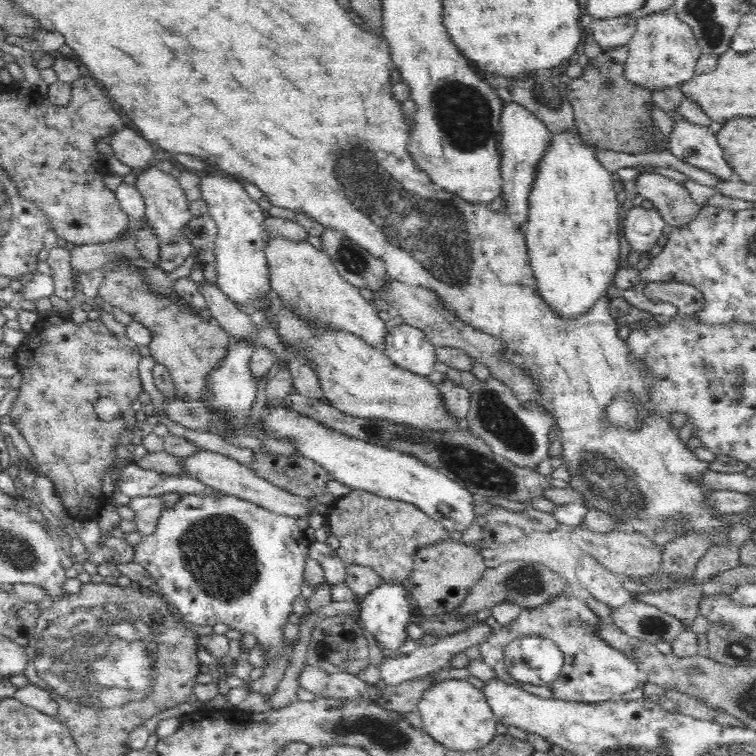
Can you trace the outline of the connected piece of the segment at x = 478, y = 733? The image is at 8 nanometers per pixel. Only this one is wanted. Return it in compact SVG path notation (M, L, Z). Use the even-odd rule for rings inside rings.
M447 679L424 693L417 710L422 716L422 730L441 747L452 752L476 752L487 747L496 738L497 731L493 711L485 703L481 690L464 679Z

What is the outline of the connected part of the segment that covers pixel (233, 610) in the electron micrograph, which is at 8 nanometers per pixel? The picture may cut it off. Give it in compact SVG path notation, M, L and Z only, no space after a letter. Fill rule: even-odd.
M185 495L173 507L166 509L159 520L156 532L145 535L142 541L135 548L133 560L141 564L155 579L159 588L163 590L170 601L177 607L183 618L192 624L200 626L214 626L214 624L224 623L232 630L238 630L240 634L252 634L256 638L256 645L260 646L265 663L262 668L270 667L272 663L280 663L281 672L288 666L290 646L284 636L284 626L290 624L290 616L294 612L294 602L298 596L302 596L302 584L304 584L304 564L310 556L311 542L305 536L305 531L301 530L295 518L284 517L248 501L242 501L234 496L226 495L224 500L216 498L200 498L195 495Z

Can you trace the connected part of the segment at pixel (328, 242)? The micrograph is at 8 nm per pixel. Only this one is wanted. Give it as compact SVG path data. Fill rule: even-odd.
M325 228L316 238L316 246L331 259L344 280L360 289L376 291L387 272L382 257L374 255L338 229Z

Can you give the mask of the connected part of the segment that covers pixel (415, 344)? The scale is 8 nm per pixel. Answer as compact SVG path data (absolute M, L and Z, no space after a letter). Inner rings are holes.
M404 322L387 329L383 350L397 367L425 378L438 365L435 348L426 335Z

